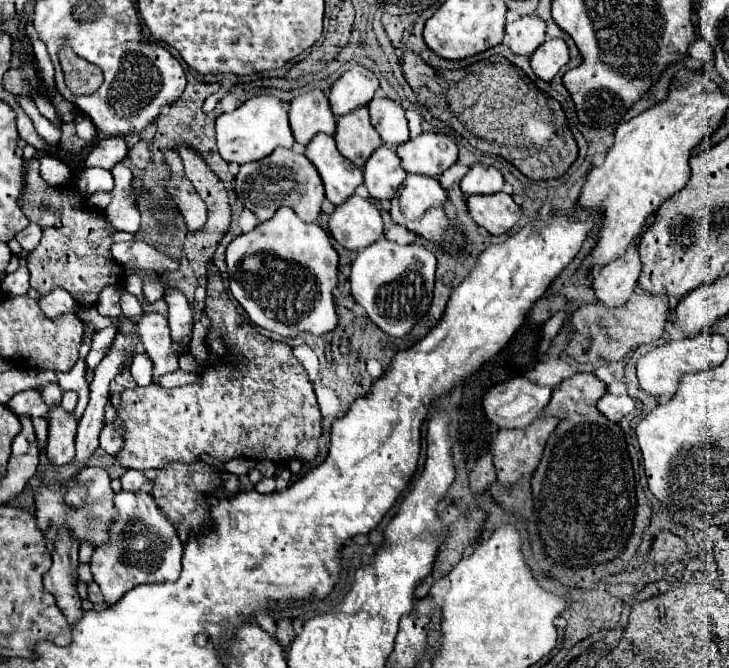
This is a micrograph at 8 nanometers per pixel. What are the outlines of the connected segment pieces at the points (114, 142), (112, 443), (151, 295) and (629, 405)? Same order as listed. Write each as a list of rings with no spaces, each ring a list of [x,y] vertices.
[[[108,137],[104,141],[100,141],[88,155],[86,159],[86,167],[102,167],[102,169],[112,169],[112,165],[116,165],[118,161],[122,161],[128,153],[128,145],[126,139],[120,137]]]
[[[116,415],[114,423],[104,425],[102,435],[100,435],[100,447],[112,457],[116,457],[118,451],[122,449],[122,445],[124,445],[124,425],[120,421],[122,419]]]
[[[142,271],[142,289],[146,301],[148,303],[154,303],[162,297],[162,289],[164,289],[164,285],[160,283],[160,281],[152,281],[150,279],[150,275],[154,275],[154,273],[150,273],[150,271]]]
[[[606,393],[600,401],[598,401],[598,405],[596,405],[596,409],[600,411],[600,413],[604,413],[604,417],[608,419],[608,421],[612,421],[612,423],[620,423],[632,409],[634,409],[634,399],[630,397],[630,395],[610,395],[610,393]]]

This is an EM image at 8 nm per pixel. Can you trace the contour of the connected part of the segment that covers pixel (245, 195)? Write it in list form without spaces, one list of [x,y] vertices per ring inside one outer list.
[[[278,147],[272,155],[260,161],[242,165],[234,179],[234,191],[244,207],[258,217],[258,221],[268,221],[276,213],[276,207],[286,205],[302,221],[314,223],[320,215],[320,207],[324,201],[324,185],[316,167],[308,161],[306,155],[284,147]]]

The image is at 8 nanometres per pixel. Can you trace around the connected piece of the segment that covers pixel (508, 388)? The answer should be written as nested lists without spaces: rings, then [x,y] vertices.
[[[514,377],[486,391],[482,399],[484,413],[498,429],[524,429],[548,405],[550,387],[536,385],[526,377]]]

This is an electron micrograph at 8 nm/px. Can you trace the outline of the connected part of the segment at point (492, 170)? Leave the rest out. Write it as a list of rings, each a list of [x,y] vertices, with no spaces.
[[[476,163],[462,179],[460,189],[464,195],[492,195],[500,193],[502,185],[504,185],[502,173],[496,167],[486,167]]]

